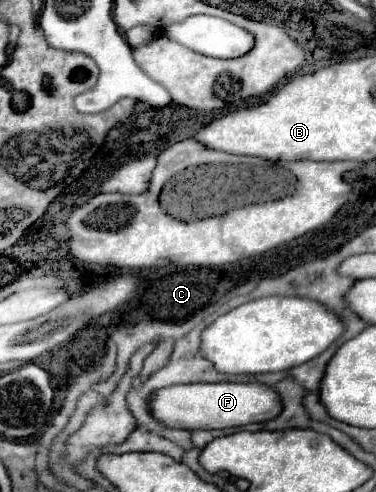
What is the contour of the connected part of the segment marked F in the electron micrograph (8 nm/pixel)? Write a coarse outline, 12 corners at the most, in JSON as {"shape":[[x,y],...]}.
{"shape":[[240,382],[158,390],[152,414],[214,430],[282,412],[274,388]]}

